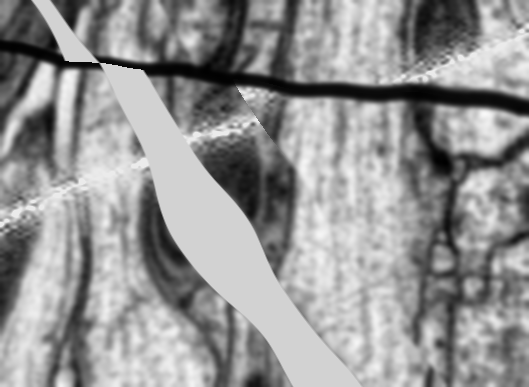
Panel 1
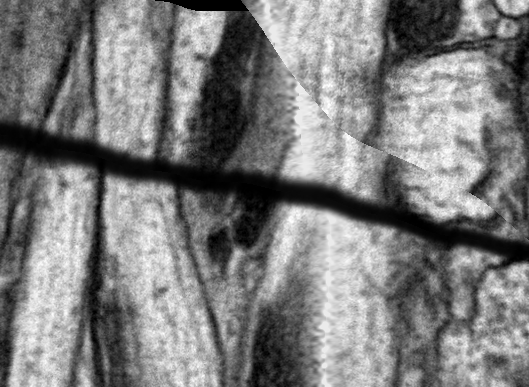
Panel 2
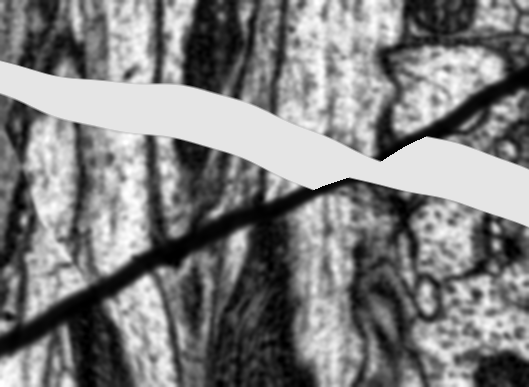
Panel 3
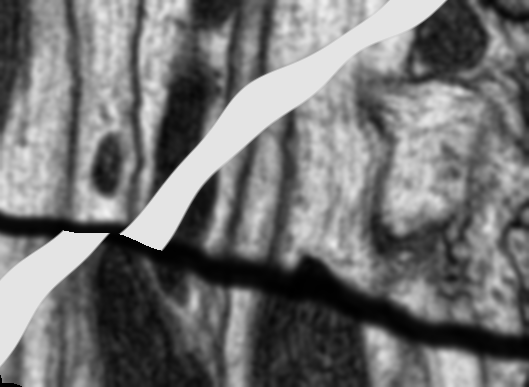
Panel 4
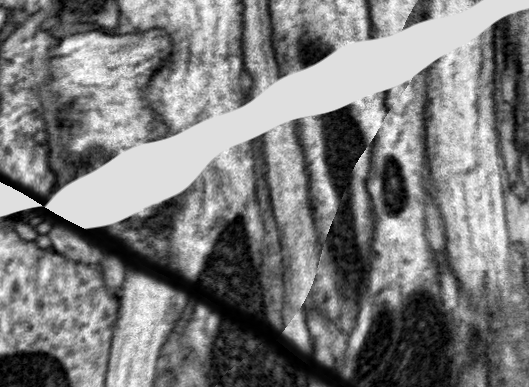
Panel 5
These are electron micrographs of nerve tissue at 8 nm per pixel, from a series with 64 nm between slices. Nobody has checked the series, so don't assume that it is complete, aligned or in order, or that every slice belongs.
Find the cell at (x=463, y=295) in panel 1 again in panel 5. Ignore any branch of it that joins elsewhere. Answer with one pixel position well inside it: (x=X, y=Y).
(x=112, y=268)

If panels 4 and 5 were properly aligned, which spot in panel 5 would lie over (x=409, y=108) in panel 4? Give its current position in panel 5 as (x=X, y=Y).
(x=117, y=63)

